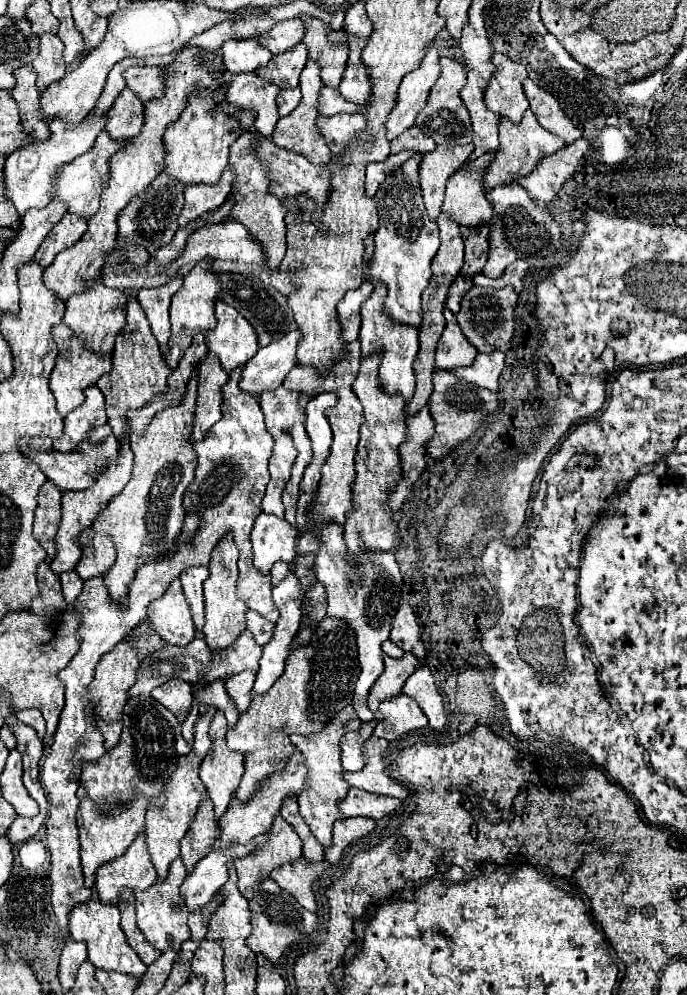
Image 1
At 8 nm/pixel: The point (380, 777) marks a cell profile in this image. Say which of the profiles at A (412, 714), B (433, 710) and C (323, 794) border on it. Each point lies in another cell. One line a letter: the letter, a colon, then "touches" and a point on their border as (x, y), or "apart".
A: touches (381, 737)
B: apart
C: touches (345, 780)

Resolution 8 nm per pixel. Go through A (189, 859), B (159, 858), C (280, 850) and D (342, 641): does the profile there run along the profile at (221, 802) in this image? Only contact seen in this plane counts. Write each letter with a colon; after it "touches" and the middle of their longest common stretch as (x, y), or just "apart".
A: touches (213, 807)
B: touches (206, 755)
C: apart
D: touches (240, 754)

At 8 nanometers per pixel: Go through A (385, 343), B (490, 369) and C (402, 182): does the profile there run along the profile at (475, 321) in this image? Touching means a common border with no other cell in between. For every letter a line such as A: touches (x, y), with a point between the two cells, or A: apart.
A: apart
B: touches (492, 352)
C: apart

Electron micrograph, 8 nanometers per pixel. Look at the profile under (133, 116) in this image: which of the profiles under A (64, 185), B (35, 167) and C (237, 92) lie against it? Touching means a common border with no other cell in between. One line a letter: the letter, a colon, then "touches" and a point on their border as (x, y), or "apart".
A: touches (115, 138)
B: touches (106, 120)
C: apart

